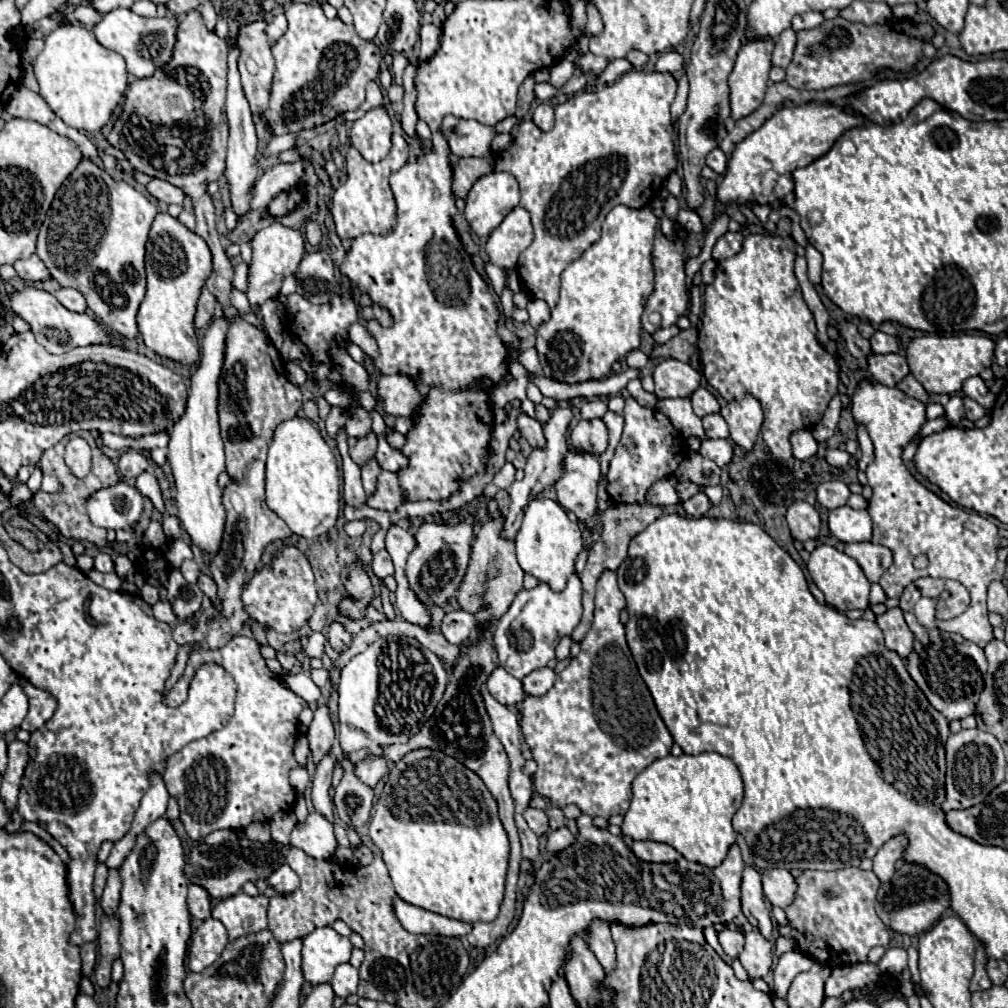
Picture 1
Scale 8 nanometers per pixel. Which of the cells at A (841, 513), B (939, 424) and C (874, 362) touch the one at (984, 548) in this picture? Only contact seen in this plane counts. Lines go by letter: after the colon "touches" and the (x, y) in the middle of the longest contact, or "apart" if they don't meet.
A: touches (872, 523)
B: touches (921, 428)
C: touches (881, 384)

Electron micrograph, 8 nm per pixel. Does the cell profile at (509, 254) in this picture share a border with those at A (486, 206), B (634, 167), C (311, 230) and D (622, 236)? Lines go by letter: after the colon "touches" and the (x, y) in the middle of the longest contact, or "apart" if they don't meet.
A: touches (502, 220)
B: touches (533, 234)
C: apart
D: apart

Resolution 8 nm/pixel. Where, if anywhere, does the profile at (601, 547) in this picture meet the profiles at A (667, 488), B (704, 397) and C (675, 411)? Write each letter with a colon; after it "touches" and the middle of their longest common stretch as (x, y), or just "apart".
A: touches (652, 504)
B: apart
C: apart

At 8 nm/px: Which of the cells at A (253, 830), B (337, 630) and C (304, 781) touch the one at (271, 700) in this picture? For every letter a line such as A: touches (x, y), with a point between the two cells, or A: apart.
A: touches (252, 822)
B: apart
C: touches (289, 779)

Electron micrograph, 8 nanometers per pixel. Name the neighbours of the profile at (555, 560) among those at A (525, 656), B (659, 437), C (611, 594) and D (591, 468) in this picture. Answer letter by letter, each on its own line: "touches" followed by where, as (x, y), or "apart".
A: touches (552, 588)
B: apart
C: apart
D: touches (561, 505)

